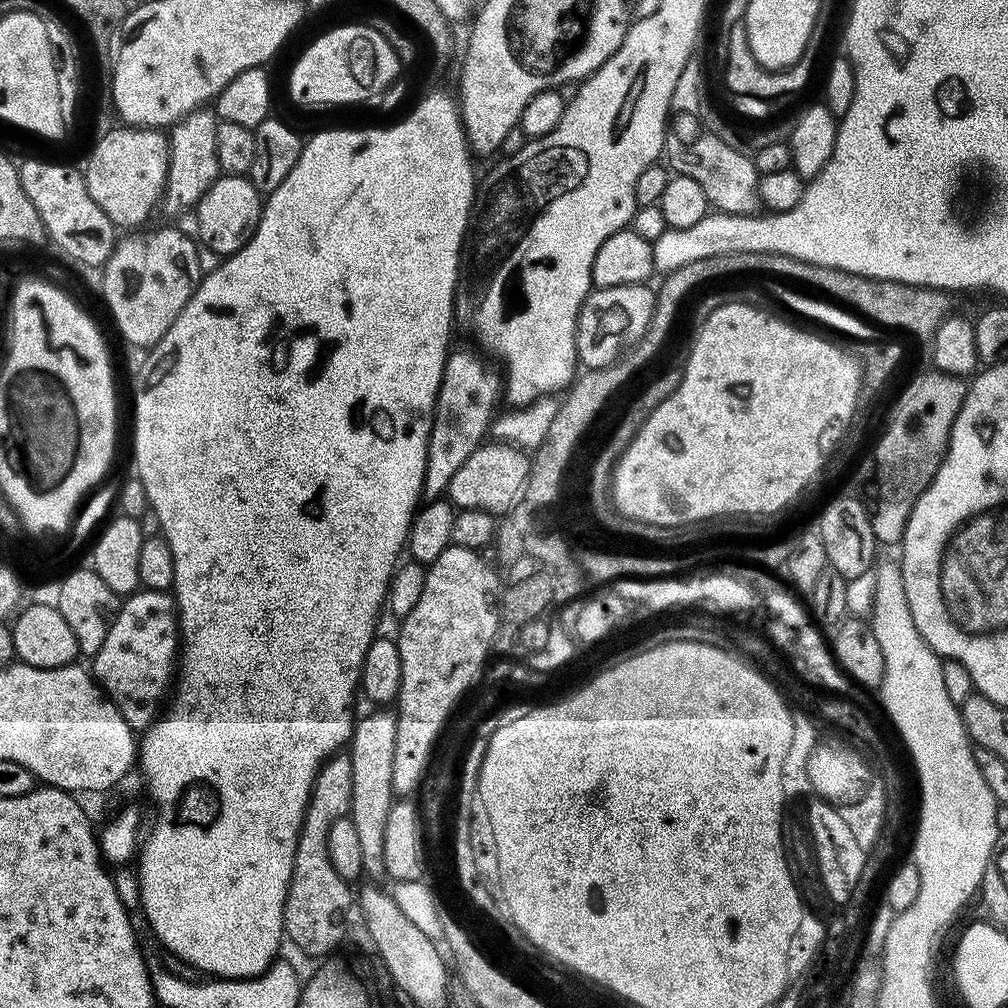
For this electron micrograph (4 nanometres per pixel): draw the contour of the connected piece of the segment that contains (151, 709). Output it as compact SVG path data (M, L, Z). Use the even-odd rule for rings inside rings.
M144 588L123 597L106 634L106 642L102 642L102 650L91 657L90 672L105 697L116 705L133 730L146 730L156 723L173 687L181 648L176 602L168 592Z

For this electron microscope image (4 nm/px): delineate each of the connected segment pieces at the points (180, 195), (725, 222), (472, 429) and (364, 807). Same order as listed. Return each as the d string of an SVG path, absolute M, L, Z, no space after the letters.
M201 106L171 125L168 136L168 173L159 211L168 216L191 213L197 202L221 176L218 166L218 117L211 107Z
M712 210L699 218L692 226L685 228L665 227L664 233L652 241L652 267L657 273L667 274L686 266L690 262L698 262L702 258L729 256L737 252L746 254L754 252L754 214L739 216L729 212Z
M452 350L444 361L428 439L422 493L425 501L439 500L447 493L450 478L454 478L454 474L458 474L458 466L462 466L462 462L466 462L466 458L485 443L497 415L496 403L502 400L502 376L483 360L485 357L479 351L476 352Z
M372 710L369 716L355 721L348 755L354 773L351 790L350 819L357 827L358 839L361 841L363 866L370 877L384 878L384 838L386 821L394 803L393 764L394 740L398 734L396 713L392 710Z

